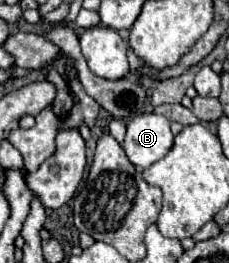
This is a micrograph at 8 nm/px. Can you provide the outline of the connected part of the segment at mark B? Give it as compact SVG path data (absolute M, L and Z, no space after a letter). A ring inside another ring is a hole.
M143 113L127 123L123 149L135 167L149 167L173 147L173 133L163 115Z

